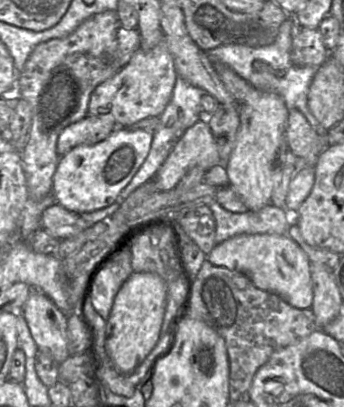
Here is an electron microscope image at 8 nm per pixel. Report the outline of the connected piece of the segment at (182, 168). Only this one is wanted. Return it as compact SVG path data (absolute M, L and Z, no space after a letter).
M200 120L185 132L148 183L154 186L155 192L172 190L191 168L199 166L209 170L219 164L218 148L210 127Z

